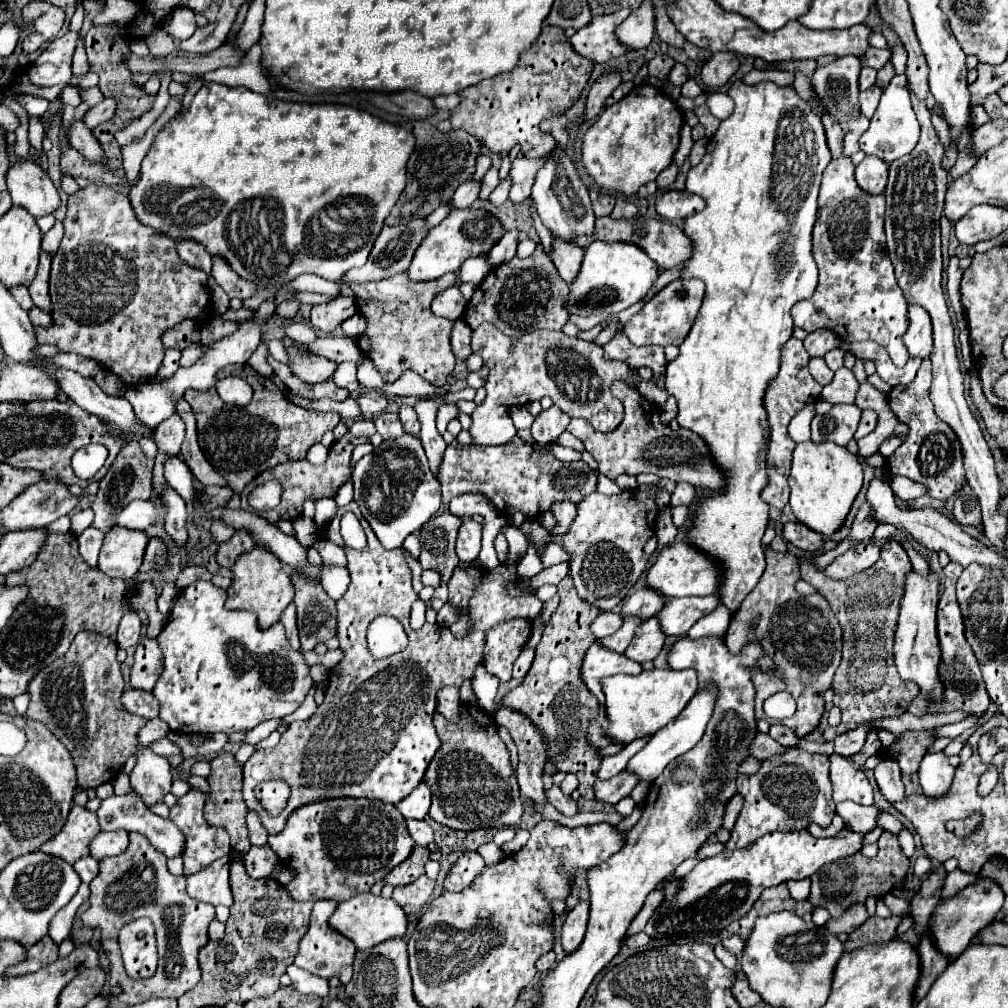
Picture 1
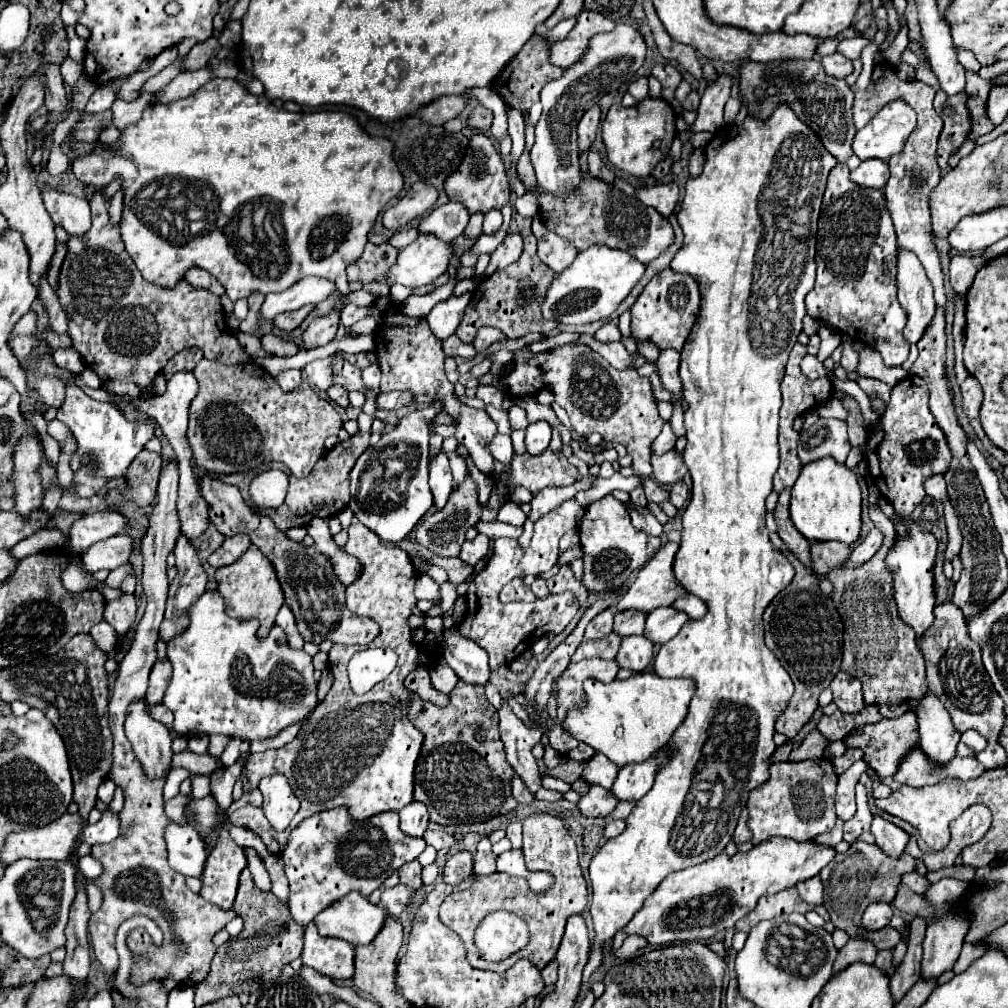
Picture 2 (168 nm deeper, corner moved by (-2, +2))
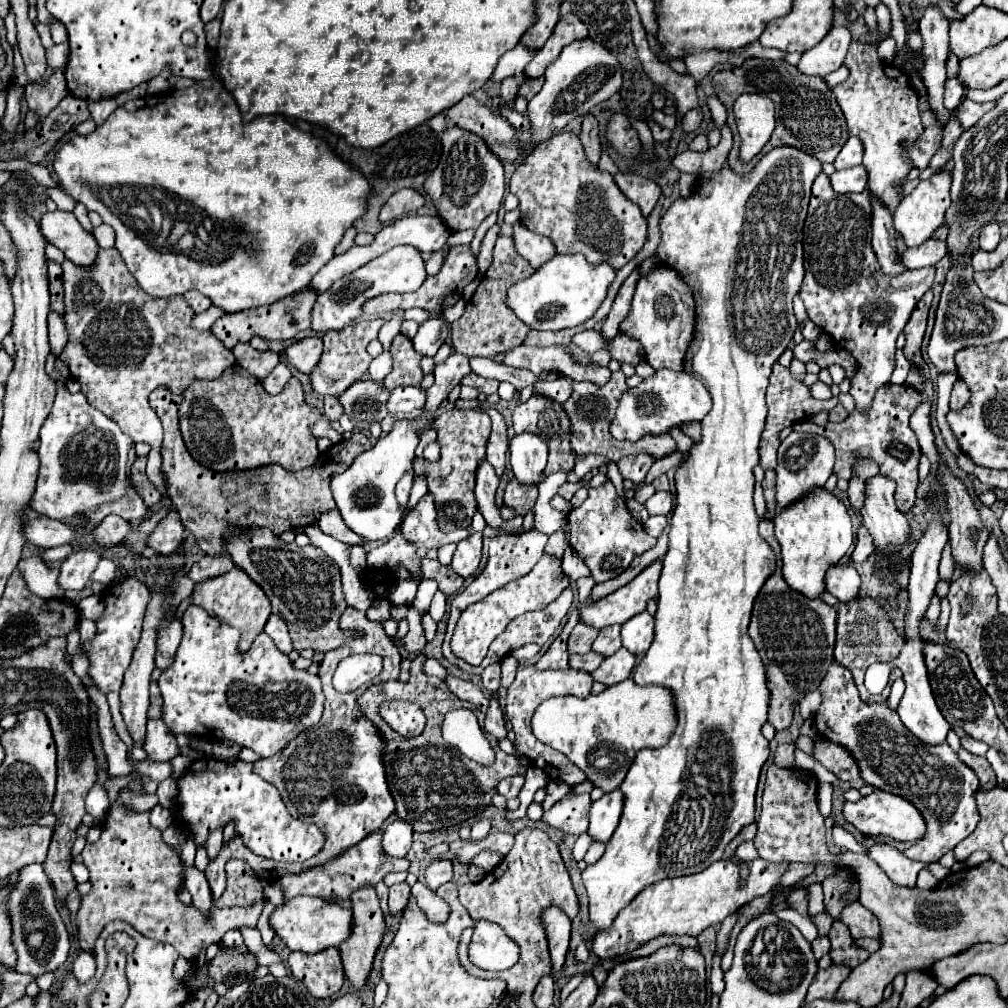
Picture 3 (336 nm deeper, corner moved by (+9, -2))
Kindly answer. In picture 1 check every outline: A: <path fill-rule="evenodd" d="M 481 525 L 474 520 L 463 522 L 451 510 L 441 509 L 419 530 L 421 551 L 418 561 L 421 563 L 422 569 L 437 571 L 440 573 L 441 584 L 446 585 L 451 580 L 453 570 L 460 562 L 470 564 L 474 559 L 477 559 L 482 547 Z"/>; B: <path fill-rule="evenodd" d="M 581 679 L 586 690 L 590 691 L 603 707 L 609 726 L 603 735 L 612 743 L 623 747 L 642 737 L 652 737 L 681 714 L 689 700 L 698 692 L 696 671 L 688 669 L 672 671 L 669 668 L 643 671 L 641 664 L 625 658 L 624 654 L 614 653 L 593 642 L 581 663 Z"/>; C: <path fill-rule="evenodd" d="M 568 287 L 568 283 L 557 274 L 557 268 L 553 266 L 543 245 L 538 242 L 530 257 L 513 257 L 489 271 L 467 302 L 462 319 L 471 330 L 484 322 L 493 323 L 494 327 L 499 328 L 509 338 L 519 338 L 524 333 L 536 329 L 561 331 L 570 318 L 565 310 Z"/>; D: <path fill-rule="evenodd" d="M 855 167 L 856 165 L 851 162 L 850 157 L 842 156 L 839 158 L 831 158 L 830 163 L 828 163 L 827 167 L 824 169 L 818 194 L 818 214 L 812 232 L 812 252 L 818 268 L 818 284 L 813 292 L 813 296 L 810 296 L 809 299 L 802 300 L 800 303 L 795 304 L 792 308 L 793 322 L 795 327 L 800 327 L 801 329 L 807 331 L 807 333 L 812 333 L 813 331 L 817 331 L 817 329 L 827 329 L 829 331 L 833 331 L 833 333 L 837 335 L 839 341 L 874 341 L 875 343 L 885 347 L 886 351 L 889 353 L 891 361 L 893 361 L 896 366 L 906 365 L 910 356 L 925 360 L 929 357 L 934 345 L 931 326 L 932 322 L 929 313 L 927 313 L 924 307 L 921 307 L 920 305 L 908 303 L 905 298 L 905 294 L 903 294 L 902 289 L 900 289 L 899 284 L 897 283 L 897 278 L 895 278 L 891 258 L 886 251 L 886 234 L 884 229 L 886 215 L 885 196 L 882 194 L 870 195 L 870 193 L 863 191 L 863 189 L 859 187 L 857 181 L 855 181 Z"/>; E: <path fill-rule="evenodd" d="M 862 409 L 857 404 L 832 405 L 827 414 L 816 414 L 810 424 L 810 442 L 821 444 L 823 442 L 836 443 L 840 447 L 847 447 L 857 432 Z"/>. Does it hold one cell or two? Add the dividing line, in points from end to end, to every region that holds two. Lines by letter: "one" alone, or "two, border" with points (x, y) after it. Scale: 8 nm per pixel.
A: two, border (464, 522), (459, 527), (455, 539), (455, 552), (460, 561)
B: two, border (642, 671), (634, 675), (617, 673), (603, 676), (597, 681), (601, 688)
C: one
D: two, border (908, 303), (905, 312), (907, 323), (901, 336), (901, 341), (905, 350), (910, 355)
E: one

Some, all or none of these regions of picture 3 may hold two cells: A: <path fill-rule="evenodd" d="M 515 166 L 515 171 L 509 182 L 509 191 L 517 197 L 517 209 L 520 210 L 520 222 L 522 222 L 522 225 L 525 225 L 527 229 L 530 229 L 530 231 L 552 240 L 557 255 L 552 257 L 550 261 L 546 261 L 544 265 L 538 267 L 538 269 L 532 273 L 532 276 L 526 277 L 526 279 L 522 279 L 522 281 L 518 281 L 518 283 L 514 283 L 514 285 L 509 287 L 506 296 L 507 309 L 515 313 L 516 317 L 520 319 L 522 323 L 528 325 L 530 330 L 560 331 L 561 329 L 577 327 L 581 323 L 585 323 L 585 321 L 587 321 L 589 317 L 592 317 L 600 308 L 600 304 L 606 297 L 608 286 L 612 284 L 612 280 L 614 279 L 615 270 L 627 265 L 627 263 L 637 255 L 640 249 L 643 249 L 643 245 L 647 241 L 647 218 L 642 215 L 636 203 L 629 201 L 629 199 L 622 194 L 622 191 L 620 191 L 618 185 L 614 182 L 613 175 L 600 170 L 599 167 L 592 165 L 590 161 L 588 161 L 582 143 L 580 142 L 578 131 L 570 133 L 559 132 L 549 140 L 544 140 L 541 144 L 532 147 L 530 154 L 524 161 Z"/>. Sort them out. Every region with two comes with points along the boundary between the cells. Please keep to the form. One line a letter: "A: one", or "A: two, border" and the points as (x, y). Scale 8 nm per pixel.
A: two, border (557, 254), (578, 253), (589, 263), (606, 261), (614, 270)

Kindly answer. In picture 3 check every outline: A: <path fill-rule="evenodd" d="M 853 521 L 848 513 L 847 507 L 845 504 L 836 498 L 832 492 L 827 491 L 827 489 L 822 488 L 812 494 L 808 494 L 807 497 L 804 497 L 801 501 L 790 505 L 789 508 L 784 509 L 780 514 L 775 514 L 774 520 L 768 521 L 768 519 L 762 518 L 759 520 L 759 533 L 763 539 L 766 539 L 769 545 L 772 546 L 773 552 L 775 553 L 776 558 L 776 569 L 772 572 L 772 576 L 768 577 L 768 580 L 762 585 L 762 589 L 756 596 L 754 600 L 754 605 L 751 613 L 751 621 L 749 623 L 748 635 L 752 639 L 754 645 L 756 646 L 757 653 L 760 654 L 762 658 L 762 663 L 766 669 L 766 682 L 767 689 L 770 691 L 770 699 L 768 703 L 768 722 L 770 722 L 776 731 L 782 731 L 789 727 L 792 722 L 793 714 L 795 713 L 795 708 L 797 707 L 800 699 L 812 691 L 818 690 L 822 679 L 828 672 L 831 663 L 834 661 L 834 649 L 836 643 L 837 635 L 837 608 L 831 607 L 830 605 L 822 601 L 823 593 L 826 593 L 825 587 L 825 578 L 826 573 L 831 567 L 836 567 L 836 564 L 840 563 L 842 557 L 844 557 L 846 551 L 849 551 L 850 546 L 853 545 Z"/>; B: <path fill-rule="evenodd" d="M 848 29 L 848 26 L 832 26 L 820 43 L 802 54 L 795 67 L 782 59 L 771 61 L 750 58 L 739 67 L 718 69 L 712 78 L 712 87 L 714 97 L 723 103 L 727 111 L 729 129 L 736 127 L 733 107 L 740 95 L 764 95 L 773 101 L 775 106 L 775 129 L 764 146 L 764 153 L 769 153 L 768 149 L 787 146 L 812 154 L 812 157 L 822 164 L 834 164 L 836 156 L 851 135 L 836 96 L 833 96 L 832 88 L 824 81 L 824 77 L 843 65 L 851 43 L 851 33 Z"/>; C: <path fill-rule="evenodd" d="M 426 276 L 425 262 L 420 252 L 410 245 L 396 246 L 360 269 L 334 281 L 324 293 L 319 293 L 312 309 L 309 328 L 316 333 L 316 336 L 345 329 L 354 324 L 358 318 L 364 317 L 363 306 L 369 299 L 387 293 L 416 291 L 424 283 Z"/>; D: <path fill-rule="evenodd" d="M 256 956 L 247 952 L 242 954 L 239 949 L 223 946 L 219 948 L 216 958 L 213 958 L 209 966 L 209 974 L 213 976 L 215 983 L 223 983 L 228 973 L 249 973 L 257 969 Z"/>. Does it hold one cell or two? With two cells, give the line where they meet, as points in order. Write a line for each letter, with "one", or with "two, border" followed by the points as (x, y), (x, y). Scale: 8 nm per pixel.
A: two, border (773, 521), (774, 536), (780, 547), (781, 577), (791, 588), (805, 596), (820, 598)
B: two, border (795, 66), (803, 74), (819, 75), (823, 78)
C: one
D: one

